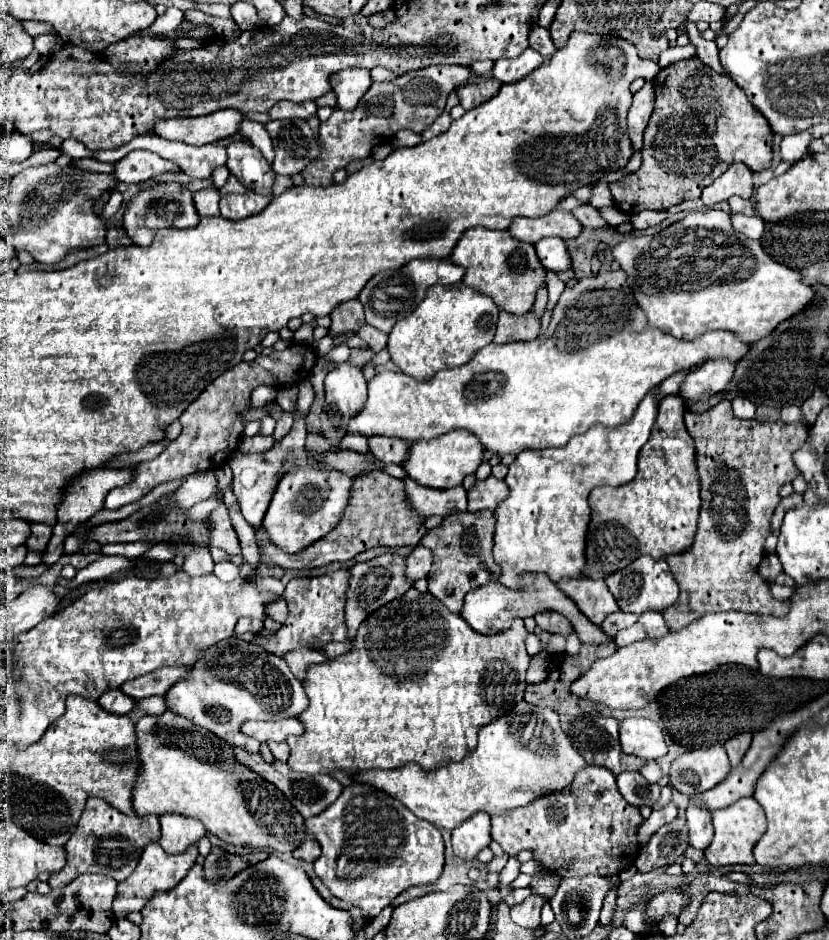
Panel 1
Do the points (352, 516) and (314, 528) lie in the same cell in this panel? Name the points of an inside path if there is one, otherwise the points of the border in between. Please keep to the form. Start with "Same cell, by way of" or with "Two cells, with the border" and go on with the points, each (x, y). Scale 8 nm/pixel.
Two cells, with the border (301, 553), (324, 536), (327, 536), (328, 532), (335, 528), (335, 525), (339, 522), (339, 517), (342, 517), (347, 501), (350, 499), (351, 489)

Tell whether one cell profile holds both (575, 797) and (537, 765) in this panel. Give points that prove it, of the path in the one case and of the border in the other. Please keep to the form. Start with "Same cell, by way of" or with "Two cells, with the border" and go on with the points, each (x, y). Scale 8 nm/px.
Two cells, with the border (508, 812), (526, 807), (528, 804), (534, 803), (534, 800), (541, 799), (542, 796), (554, 795), (570, 789), (578, 772), (582, 771), (587, 765)

